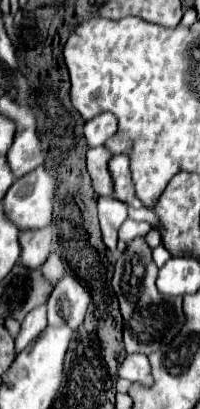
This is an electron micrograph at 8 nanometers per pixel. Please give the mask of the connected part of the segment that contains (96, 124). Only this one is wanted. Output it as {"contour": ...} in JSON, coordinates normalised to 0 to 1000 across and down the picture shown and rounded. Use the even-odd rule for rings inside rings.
{"contour":[[[495,276],[425,301],[425,340],[445,359],[515,355],[585,315],[585,286],[565,276]]]}

